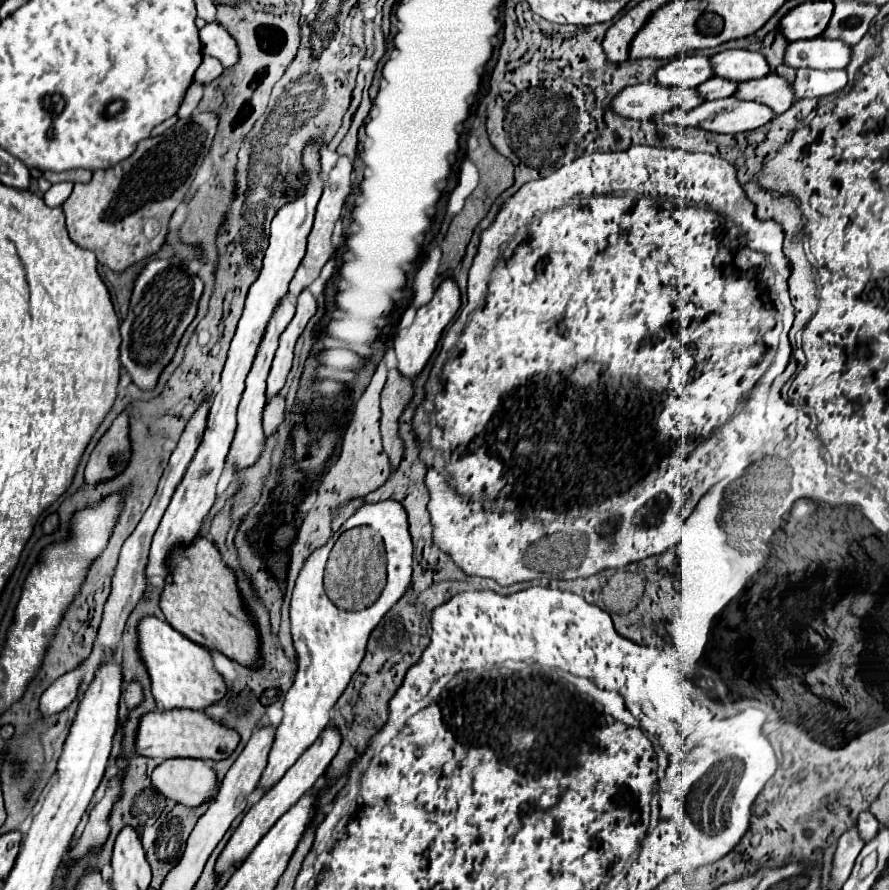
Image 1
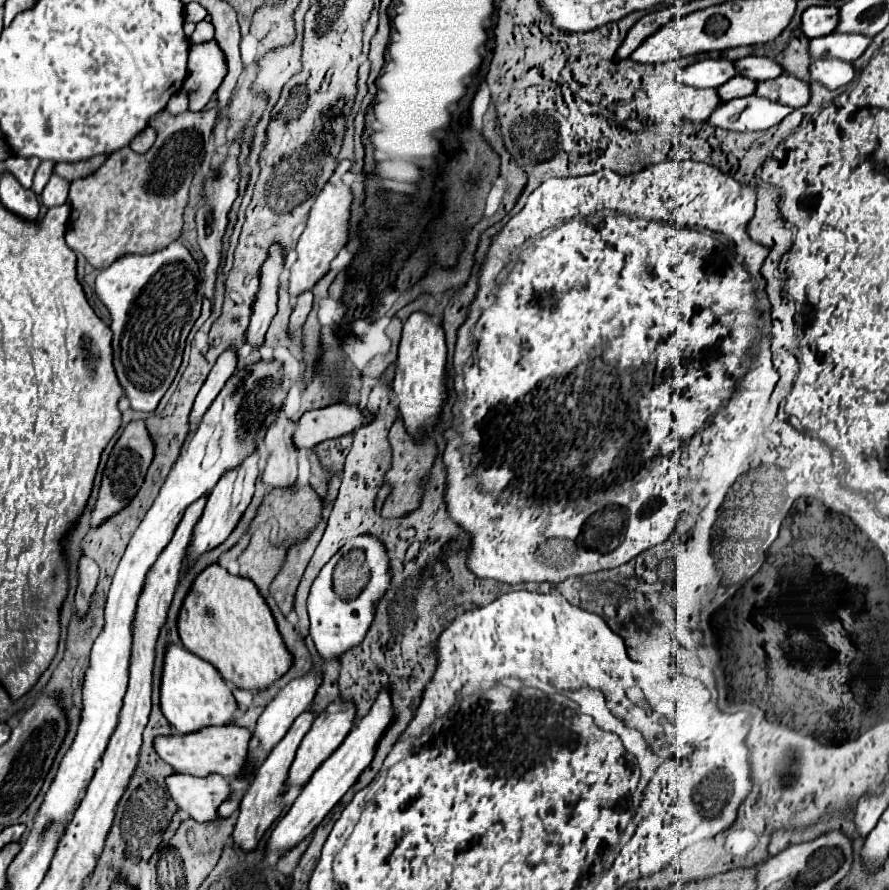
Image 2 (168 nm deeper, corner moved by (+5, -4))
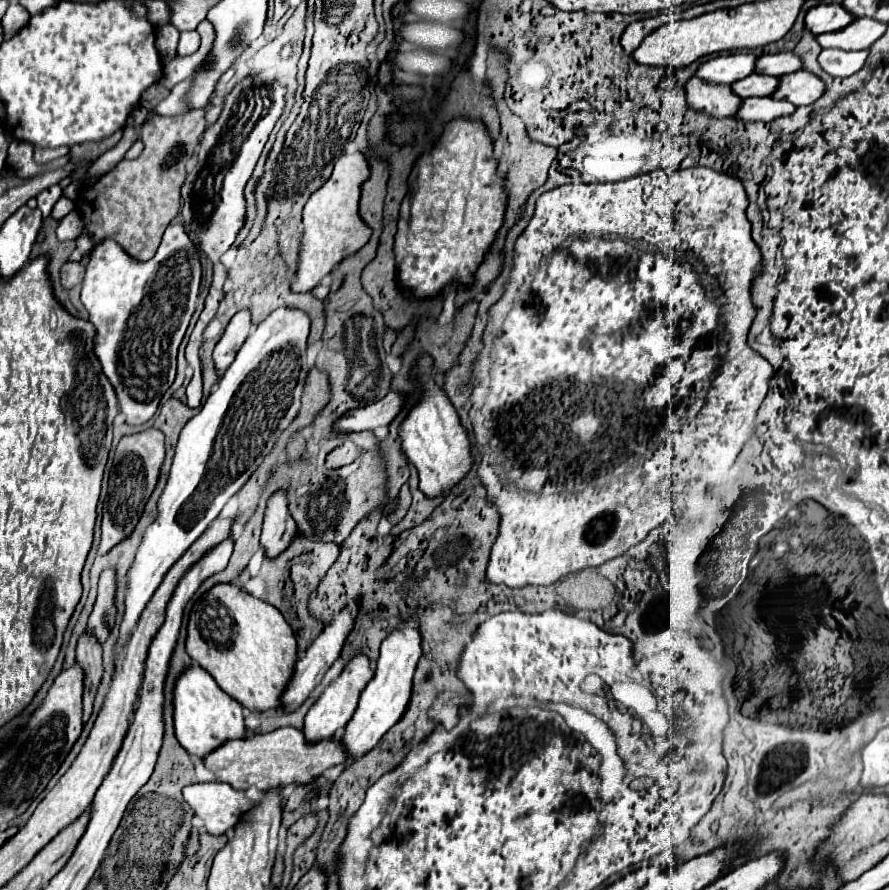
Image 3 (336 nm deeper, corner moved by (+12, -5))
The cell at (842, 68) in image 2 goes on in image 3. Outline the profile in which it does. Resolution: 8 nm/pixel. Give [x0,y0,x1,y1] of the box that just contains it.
[820,48,868,76]

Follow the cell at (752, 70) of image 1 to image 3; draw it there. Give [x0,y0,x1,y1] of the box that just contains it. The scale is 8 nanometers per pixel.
[756,52,802,76]

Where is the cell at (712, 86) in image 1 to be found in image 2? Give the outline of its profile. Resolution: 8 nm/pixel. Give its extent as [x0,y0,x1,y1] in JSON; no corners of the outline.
[717,75,757,101]

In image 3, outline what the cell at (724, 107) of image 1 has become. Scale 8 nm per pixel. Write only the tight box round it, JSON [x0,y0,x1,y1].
[736,98,796,122]

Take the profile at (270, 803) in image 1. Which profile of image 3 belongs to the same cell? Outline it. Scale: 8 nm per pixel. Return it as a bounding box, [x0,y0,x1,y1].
[304,654,374,742]

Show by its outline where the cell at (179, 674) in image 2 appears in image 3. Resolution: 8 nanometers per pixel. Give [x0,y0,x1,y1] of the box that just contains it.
[174,664,246,758]

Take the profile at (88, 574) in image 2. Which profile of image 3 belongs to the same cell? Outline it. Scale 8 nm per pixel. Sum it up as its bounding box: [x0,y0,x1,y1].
[76,632,104,724]

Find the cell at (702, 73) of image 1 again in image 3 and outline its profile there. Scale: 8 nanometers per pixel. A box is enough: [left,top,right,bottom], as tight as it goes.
[696,54,756,84]

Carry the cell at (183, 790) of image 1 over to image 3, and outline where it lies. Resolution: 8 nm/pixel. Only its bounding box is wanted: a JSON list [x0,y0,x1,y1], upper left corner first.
[184,782,254,836]

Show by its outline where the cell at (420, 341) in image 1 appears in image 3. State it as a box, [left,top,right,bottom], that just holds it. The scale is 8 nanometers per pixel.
[400,356,474,498]

